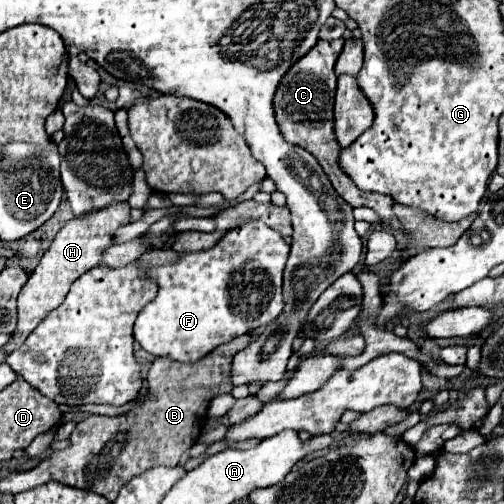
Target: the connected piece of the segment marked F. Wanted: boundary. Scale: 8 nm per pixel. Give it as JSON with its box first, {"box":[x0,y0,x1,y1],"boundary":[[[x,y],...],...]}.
{"box":[134,220,288,364],"boundary":[[[246,220],[224,232],[224,236],[210,250],[182,252],[176,262],[150,268],[148,276],[158,284],[158,296],[138,314],[134,324],[134,340],[154,356],[166,356],[176,362],[192,364],[220,344],[270,324],[284,308],[282,270],[288,260],[288,252],[288,242],[276,230],[262,224],[262,220]]]}

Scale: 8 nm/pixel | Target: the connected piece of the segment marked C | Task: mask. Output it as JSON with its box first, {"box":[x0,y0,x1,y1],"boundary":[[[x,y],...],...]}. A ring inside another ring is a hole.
{"box":[274,38,406,232],"boundary":[[[344,38],[338,40],[320,40],[306,56],[302,56],[282,78],[276,96],[274,96],[274,110],[276,110],[276,120],[280,124],[280,130],[284,138],[292,144],[300,144],[306,148],[310,154],[316,156],[316,160],[322,164],[326,176],[330,178],[334,190],[350,204],[350,206],[368,206],[372,208],[378,216],[382,226],[406,232],[400,224],[400,220],[392,212],[392,198],[384,194],[374,194],[374,192],[362,192],[358,186],[346,176],[346,172],[338,164],[338,156],[342,148],[336,144],[334,136],[334,94],[336,94],[336,74],[334,74],[334,64],[342,52]]]}

